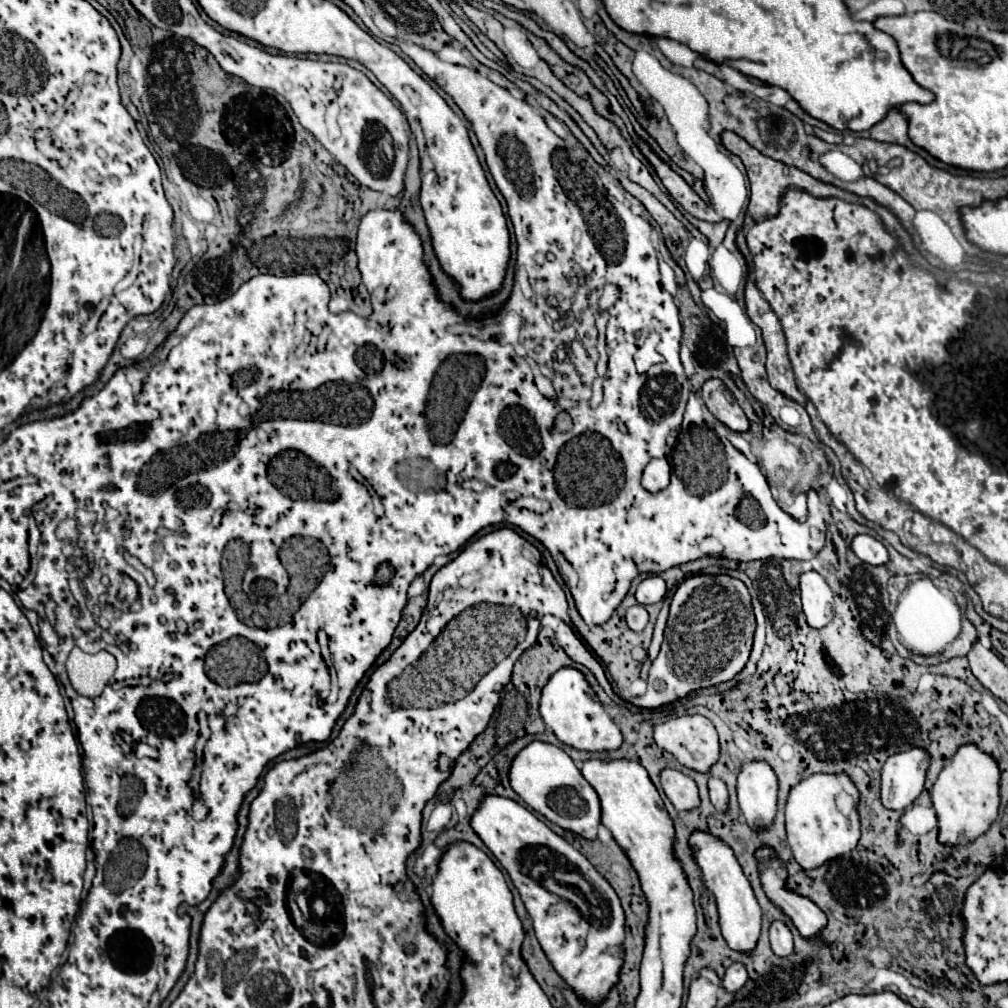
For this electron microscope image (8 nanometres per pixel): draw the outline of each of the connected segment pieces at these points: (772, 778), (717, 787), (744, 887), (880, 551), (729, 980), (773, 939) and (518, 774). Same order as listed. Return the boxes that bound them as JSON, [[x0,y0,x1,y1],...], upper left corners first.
[[738,763,778,829],[708,777,728,813],[690,831,762,951],[850,535,888,565],[722,963,748,993],[770,921,794,957],[510,741,600,839]]

